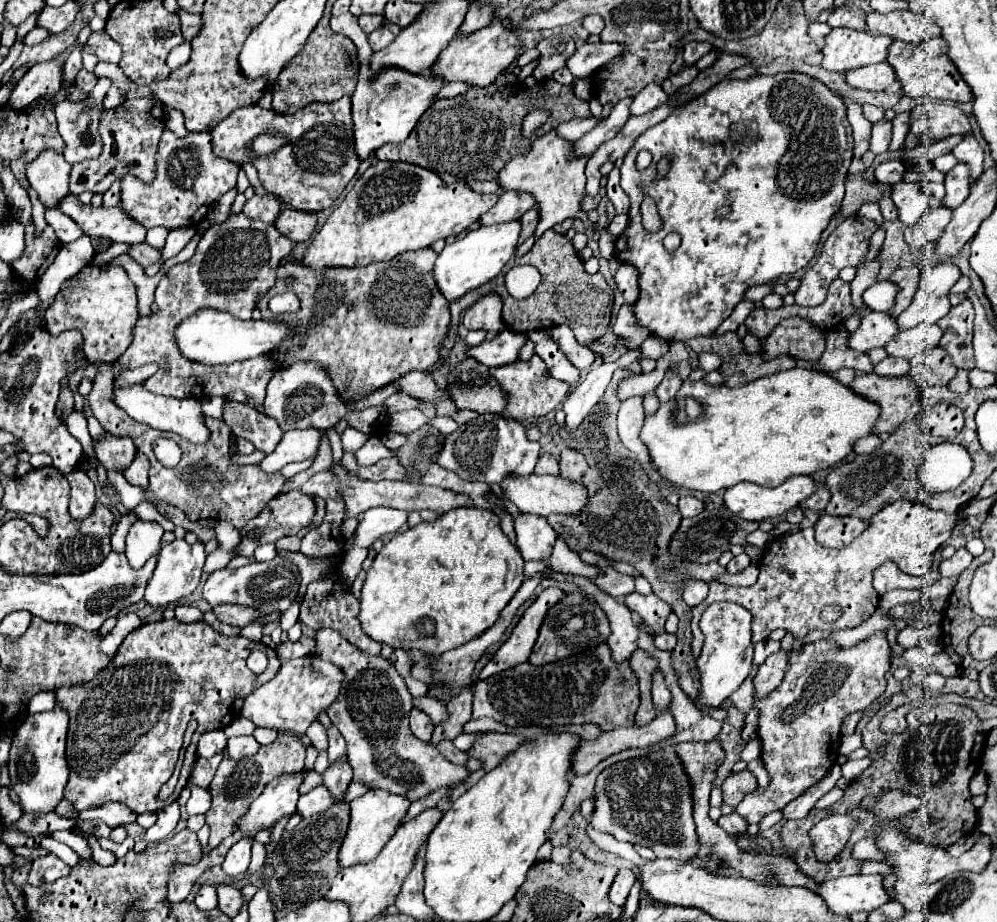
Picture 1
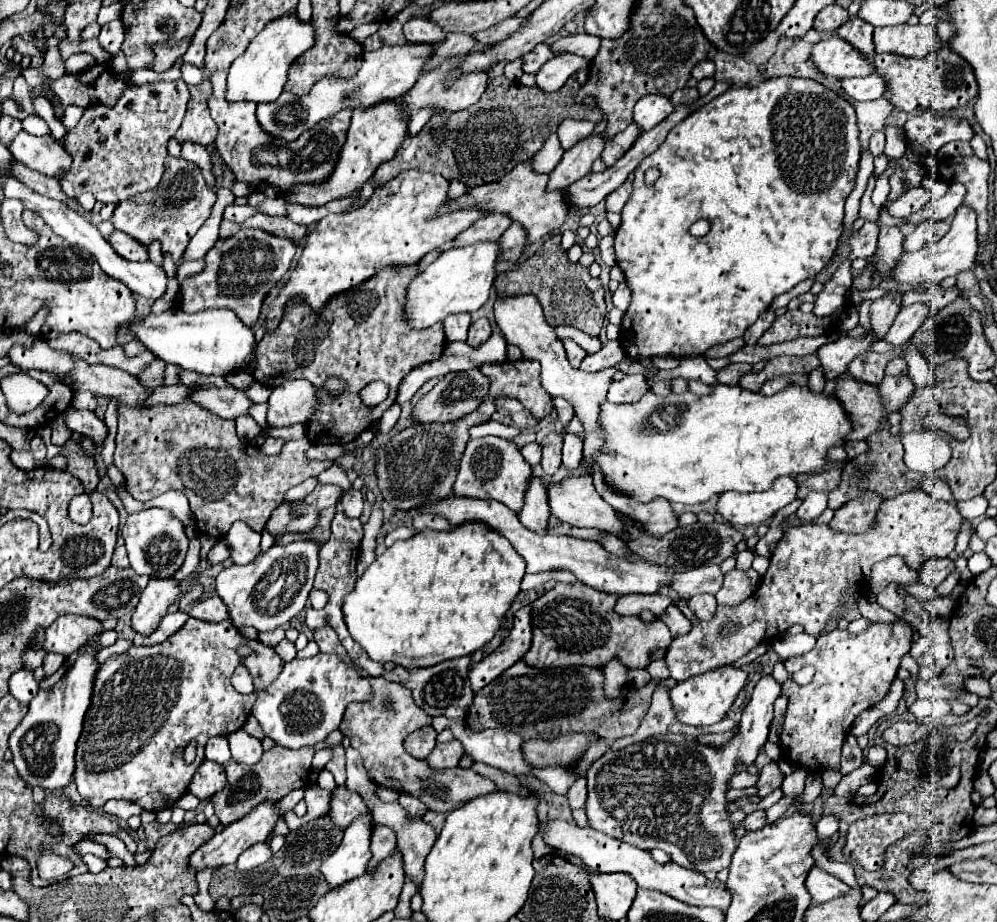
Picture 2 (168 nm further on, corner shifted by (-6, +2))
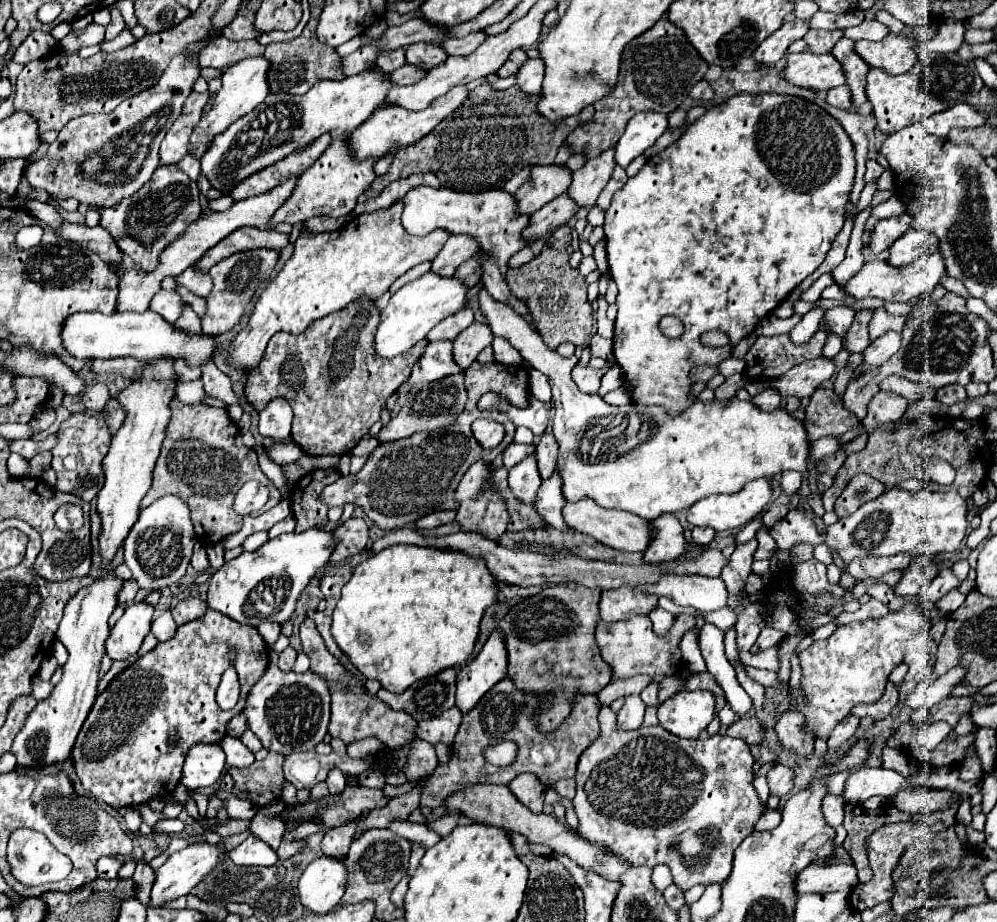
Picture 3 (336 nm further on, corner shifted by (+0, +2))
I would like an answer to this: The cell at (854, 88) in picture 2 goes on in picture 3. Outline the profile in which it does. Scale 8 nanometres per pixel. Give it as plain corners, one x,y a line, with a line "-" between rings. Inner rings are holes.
844,84
844,86
840,86
840,88
832,88
832,90
828,90
828,94
826,94
826,102
828,102
830,106
834,106
834,108
848,110
848,108
852,106
848,86

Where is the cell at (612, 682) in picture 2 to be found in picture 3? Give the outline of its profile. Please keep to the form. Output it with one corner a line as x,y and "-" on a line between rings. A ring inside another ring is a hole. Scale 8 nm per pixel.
608,706
600,708
598,720
600,734
576,766
576,796
572,800
580,820
576,832
632,866
668,866
674,884
684,892
696,884
726,882
734,850
754,832
754,824
768,810
752,786
754,758
748,744
740,738
723,738
719,733
706,740
684,740
662,726
626,732
618,728
616,712

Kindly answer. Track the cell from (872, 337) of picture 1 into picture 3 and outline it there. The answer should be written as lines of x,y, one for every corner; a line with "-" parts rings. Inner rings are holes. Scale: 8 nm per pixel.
814,358
808,362
802,362
800,366
794,366
784,374
782,378
776,378
770,382
770,388
780,392
780,396
796,396
796,398
808,398
812,392
830,376
834,374
834,360
830,358

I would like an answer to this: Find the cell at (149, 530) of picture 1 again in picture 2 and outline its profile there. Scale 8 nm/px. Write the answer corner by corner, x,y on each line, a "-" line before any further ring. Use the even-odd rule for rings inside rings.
148,508
128,514
128,520
122,528
122,538
126,542
130,568
134,568
138,574
148,574
152,578
166,578
180,570
188,550
184,524
164,508

